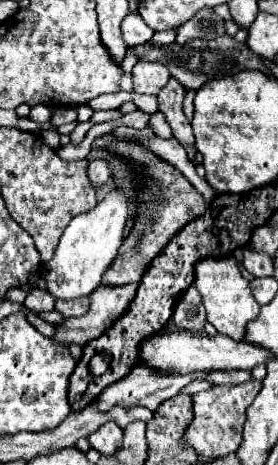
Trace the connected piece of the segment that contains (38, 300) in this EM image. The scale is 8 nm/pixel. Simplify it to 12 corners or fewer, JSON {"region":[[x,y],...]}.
{"region":[[32,288],[24,306],[36,314],[52,312],[54,298],[46,290]]}

